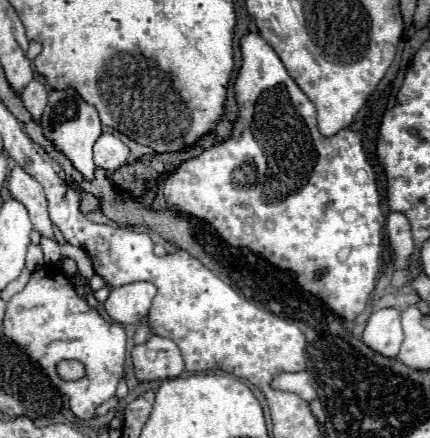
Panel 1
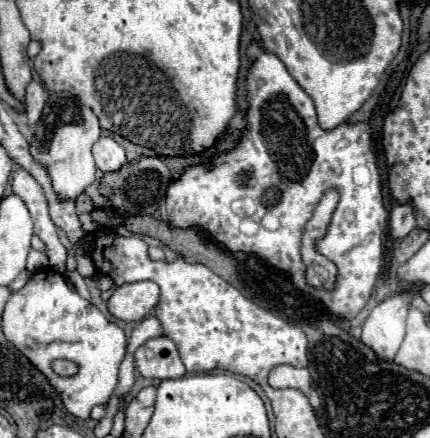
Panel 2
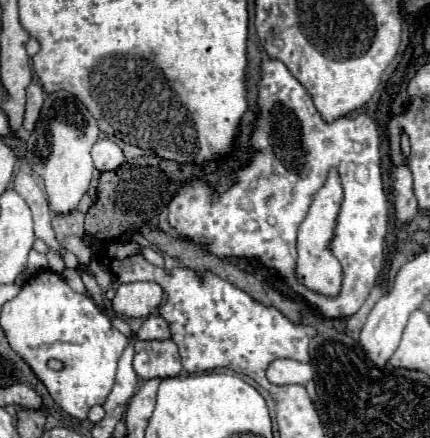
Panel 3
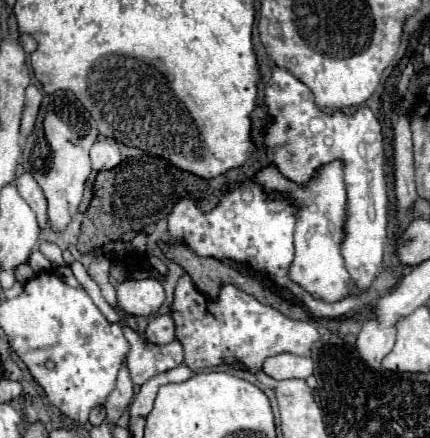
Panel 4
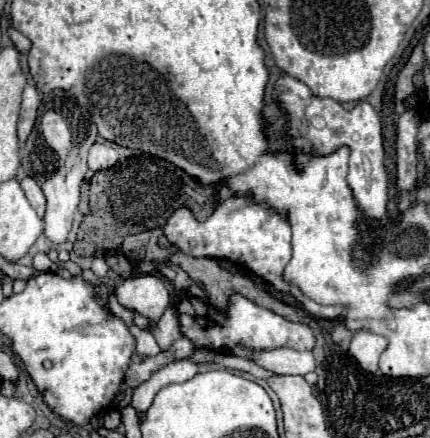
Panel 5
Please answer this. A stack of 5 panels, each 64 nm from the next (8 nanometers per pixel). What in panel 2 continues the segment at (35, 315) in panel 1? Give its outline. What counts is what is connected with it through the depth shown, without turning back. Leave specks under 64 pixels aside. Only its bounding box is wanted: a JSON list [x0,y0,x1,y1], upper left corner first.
[2,268,126,420]

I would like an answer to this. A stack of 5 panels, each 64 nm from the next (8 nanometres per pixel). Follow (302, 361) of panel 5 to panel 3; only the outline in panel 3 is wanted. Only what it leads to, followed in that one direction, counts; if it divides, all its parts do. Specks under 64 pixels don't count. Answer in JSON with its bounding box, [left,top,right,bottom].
[268,358,312,384]

